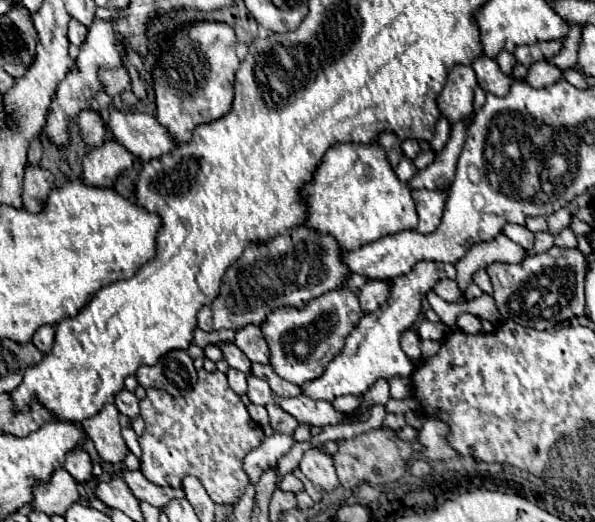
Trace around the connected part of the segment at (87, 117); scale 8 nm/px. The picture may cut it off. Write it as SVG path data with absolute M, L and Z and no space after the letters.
M84 109L78 115L78 133L88 147L96 147L104 141L104 125L96 111Z

